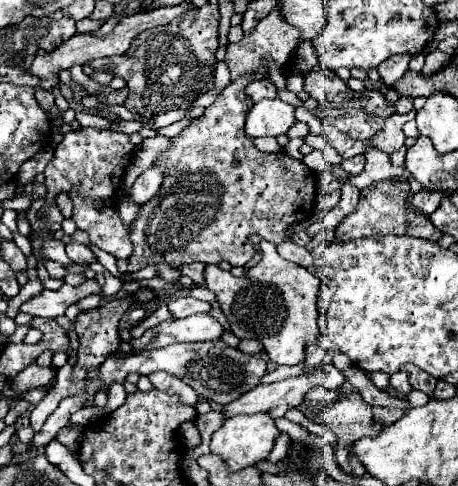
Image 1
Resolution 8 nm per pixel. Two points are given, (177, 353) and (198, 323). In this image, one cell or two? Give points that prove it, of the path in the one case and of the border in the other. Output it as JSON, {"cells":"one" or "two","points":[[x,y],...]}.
{"cells":"two","points":[[147,348],[162,348],[165,346],[169,346],[169,344],[176,344],[181,342],[195,343],[221,339]]}

